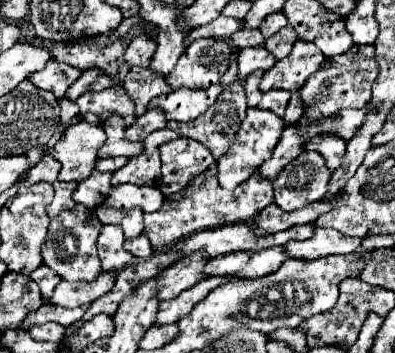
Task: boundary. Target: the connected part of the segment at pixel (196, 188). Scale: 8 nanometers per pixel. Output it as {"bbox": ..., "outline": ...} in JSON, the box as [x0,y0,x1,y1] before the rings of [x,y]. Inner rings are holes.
{"bbox":[144,167,274,249],"outline":[[[213,167],[196,176],[194,181],[188,183],[180,193],[166,197],[164,205],[156,213],[146,213],[144,215],[144,235],[148,235],[154,249],[162,249],[164,245],[170,245],[172,241],[192,235],[192,231],[200,231],[206,227],[218,227],[218,225],[230,225],[230,223],[246,223],[246,221],[254,219],[270,203],[274,203],[272,181],[264,179],[260,175],[260,171],[254,171],[234,191],[224,191],[218,183],[217,169]],[[166,225],[168,225],[168,231],[164,231]]]}

